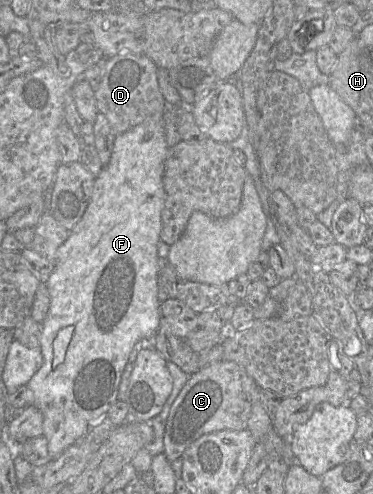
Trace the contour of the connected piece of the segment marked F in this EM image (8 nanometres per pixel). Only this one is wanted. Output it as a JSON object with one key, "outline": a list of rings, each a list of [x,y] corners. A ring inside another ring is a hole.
{"outline":[[[149,119],[116,135],[110,160],[95,177],[84,214],[57,249],[53,271],[45,283],[50,305],[40,335],[39,348],[44,362],[26,385],[30,404],[43,415],[43,436],[47,439],[51,460],[82,440],[89,426],[106,416],[117,401],[130,352],[138,342],[152,340],[159,329],[157,242],[165,201],[163,174],[168,148],[163,119]],[[69,326],[73,327],[73,333],[64,362],[53,368],[53,340],[60,329]]]}

